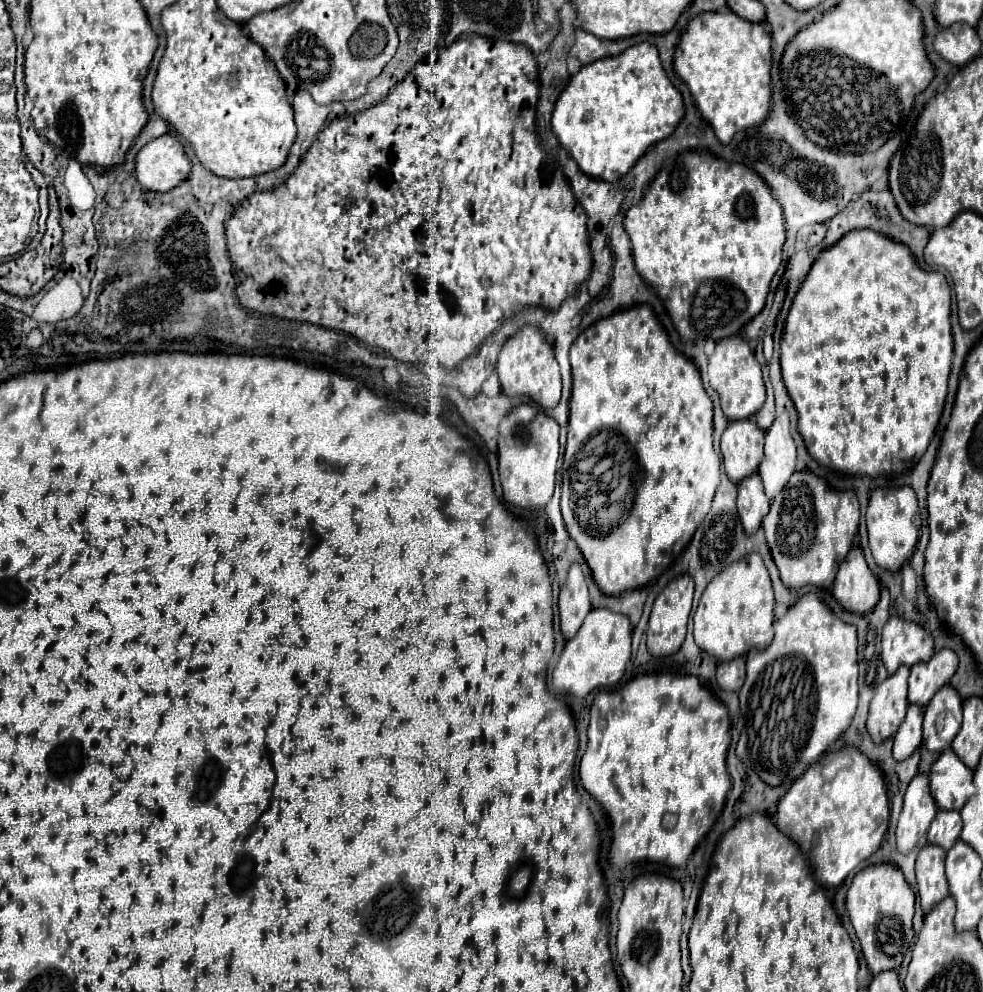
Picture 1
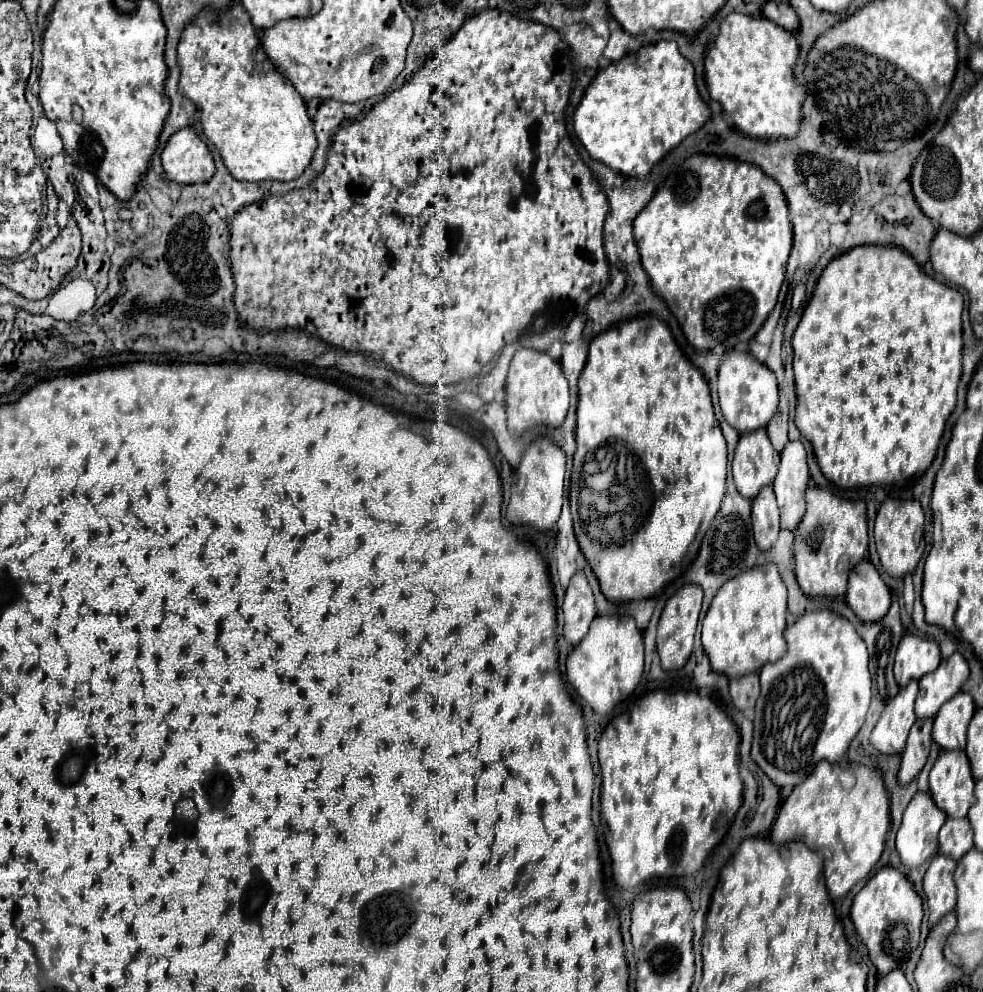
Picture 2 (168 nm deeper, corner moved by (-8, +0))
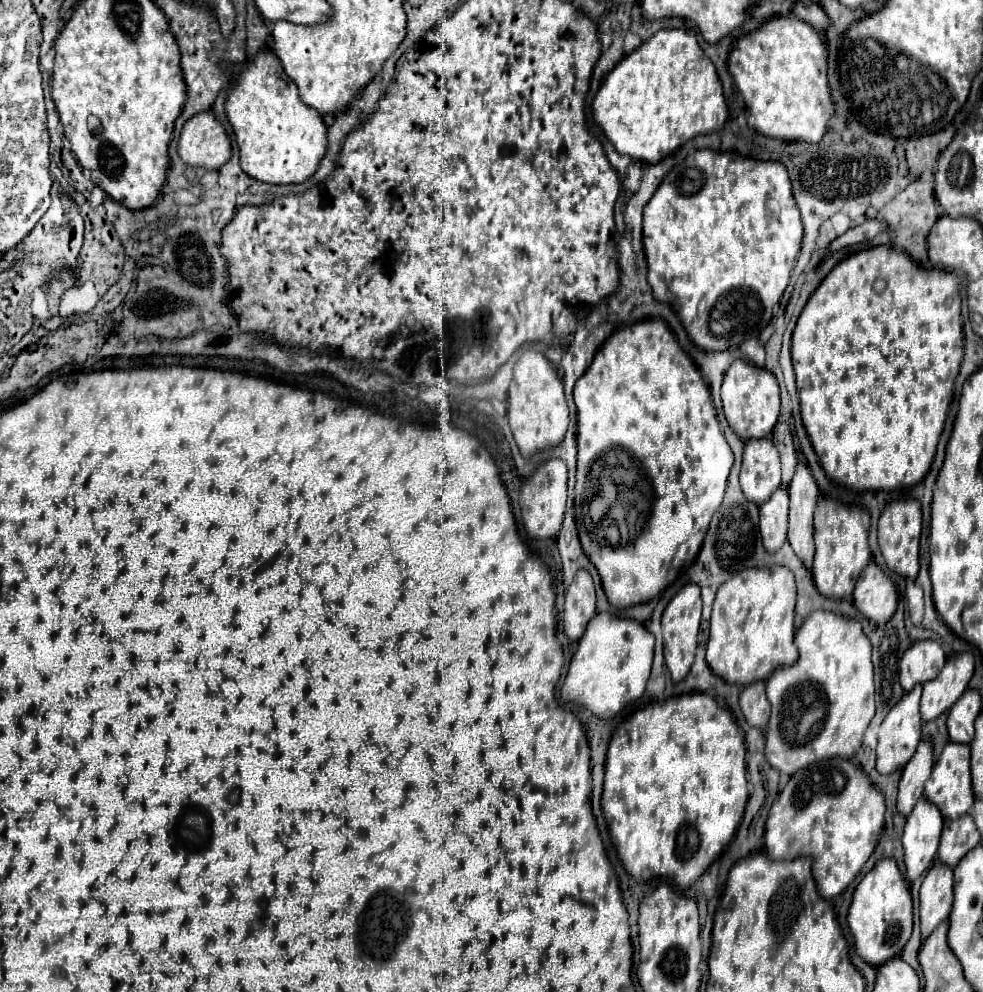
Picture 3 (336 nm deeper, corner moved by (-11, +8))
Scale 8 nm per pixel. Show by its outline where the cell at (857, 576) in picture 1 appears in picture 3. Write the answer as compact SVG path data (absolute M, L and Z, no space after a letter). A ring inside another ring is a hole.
M869 563L859 575L853 591L855 607L871 621L885 623L897 609L897 591L893 581L883 573L877 563Z

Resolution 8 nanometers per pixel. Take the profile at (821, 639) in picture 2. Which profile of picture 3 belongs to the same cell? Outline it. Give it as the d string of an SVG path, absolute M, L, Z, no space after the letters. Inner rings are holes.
M813 611L805 621L803 625L795 631L795 645L799 647L799 659L793 663L793 665L785 665L785 667L779 667L771 673L771 677L767 679L767 699L771 703L771 715L769 715L769 723L767 723L767 729L765 729L765 759L767 763L777 769L779 773L785 773L785 775L793 775L795 771L811 765L811 763L817 763L817 761L823 761L823 759L831 759L831 757L851 757L855 755L855 751L861 747L861 739L863 739L863 733L869 725L869 721L873 719L875 715L875 687L873 687L873 663L871 663L871 641L865 637L863 629L861 629L861 623L857 619L849 619L849 617L843 617L839 613L833 613L833 611Z

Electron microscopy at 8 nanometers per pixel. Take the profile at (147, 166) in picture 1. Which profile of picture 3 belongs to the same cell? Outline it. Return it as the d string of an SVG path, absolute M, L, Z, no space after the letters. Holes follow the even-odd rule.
M205 111L183 125L177 153L189 167L219 169L231 157L231 143L213 113Z

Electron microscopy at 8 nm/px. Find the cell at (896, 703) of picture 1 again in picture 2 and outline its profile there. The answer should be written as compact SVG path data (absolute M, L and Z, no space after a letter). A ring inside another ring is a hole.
M910 681L908 687L900 689L900 693L886 705L882 717L878 719L870 735L870 745L876 747L880 753L884 755L902 753L910 727L916 721L914 715L916 695L918 695L918 683Z

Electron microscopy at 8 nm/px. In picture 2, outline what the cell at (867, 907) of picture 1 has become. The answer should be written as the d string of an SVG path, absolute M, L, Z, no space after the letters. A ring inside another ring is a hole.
M882 867L854 897L850 919L860 941L868 949L872 965L878 969L878 975L886 975L892 969L906 965L910 953L918 947L920 921L922 921L922 899L914 891L912 883L894 867ZM904 951L904 963L902 963Z

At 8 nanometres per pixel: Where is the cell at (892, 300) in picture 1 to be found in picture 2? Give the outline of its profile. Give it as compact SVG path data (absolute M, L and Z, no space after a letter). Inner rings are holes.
M862 245L854 247L848 253L842 253L824 269L820 281L816 283L814 295L808 307L802 313L802 319L792 337L794 349L794 379L796 379L796 427L800 433L812 443L816 461L824 473L824 477L842 487L868 487L868 485L904 485L924 475L924 471L934 461L938 441L942 437L946 419L956 407L956 389L962 375L962 315L964 297L958 289L950 289L948 285L926 275L908 253L902 249L882 247L882 245Z

